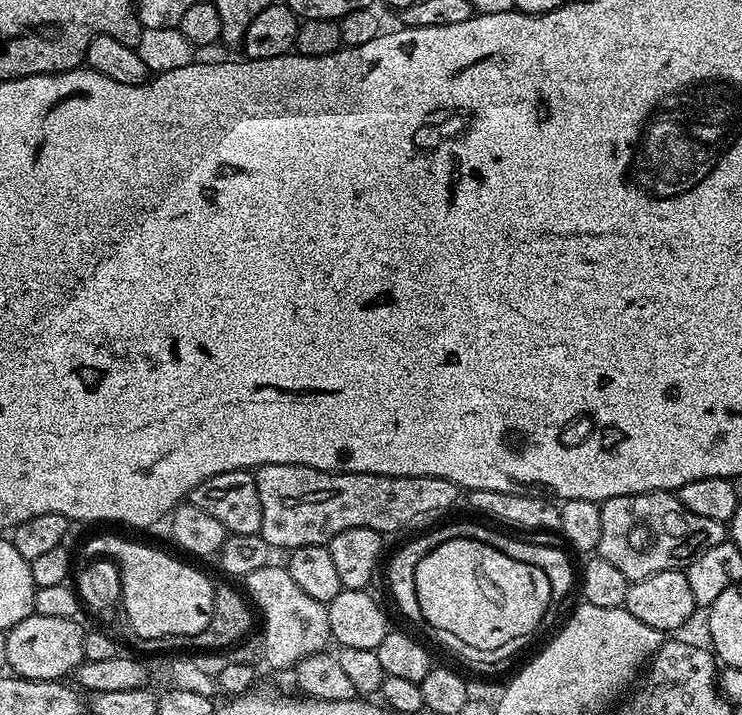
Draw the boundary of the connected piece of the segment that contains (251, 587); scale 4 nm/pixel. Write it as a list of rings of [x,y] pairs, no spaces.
[[[270,562],[258,570],[250,570],[243,577],[242,584],[248,587],[247,595],[251,603],[260,607],[258,616],[264,619],[264,640],[262,639],[262,660],[272,668],[295,669],[303,659],[316,652],[323,652],[332,640],[330,618],[327,607],[322,602],[314,602],[290,578],[287,567]]]

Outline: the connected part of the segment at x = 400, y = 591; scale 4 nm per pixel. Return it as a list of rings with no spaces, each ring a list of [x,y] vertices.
[[[444,524],[441,528],[436,528],[433,532],[428,532],[425,536],[420,536],[417,540],[412,540],[404,549],[401,550],[401,560],[392,560],[388,564],[388,588],[392,591],[392,596],[396,599],[396,604],[400,607],[400,612],[408,620],[414,622],[420,620],[420,607],[418,606],[418,594],[414,586],[414,574],[418,570],[418,562],[430,554],[430,550],[434,550],[438,546],[442,546],[442,542],[450,542],[454,538],[470,538],[478,542],[486,542],[490,546],[494,546],[494,550],[502,550],[502,554],[506,554],[510,558],[520,558],[524,561],[536,561],[540,569],[547,572],[548,577],[552,579],[552,589],[555,589],[554,600],[556,602],[563,601],[568,591],[574,588],[574,572],[572,576],[572,560],[569,553],[566,552],[560,556],[563,547],[558,546],[555,552],[547,552],[544,545],[541,549],[532,549],[530,541],[525,540],[523,544],[514,543],[515,535],[509,534],[504,530],[496,530],[500,532],[491,532],[487,528],[489,525],[484,524]]]

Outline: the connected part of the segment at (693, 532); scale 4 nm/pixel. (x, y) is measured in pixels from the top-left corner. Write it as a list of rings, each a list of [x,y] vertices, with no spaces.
[[[643,492],[610,498],[600,504],[600,513],[602,538],[598,538],[596,552],[610,562],[610,566],[622,570],[629,582],[662,570],[687,569],[691,560],[698,559],[706,554],[706,550],[726,540],[725,521],[702,518],[702,514],[686,510],[679,495],[671,492]]]

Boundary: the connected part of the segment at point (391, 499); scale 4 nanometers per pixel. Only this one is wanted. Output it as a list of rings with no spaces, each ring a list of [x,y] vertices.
[[[263,464],[255,469],[258,498],[262,501],[262,526],[258,535],[268,544],[269,549],[291,550],[298,546],[327,545],[342,530],[366,526],[381,534],[396,532],[423,516],[435,512],[448,512],[462,496],[461,489],[446,478],[429,476],[379,476],[361,472],[323,472],[317,468],[307,468],[301,464]]]

